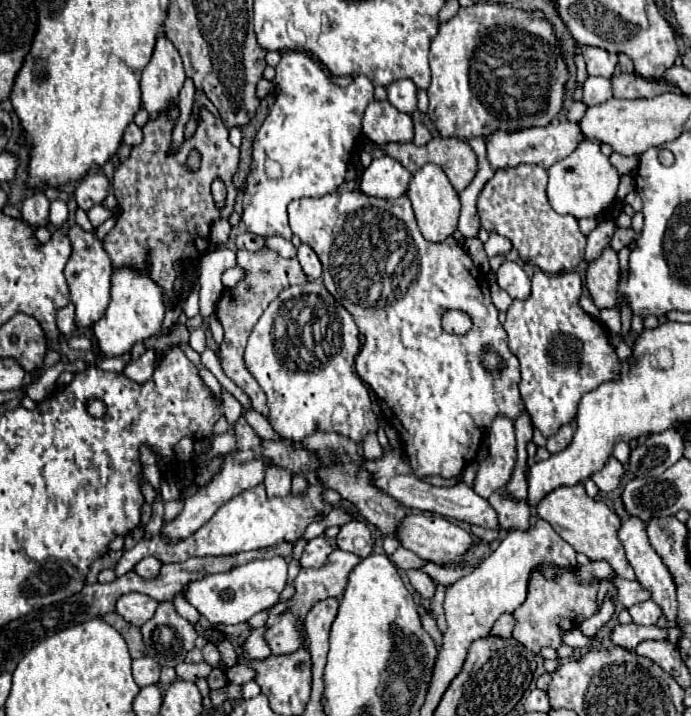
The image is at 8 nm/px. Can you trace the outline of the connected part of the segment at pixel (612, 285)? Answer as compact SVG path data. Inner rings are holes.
M605 247L601 257L589 263L587 277L585 277L587 289L591 293L593 303L599 309L613 309L619 307L619 259L617 251L611 247Z

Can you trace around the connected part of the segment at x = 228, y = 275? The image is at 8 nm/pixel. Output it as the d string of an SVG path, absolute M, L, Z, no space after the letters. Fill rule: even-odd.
M233 267L233 269L223 271L223 275L221 275L221 283L229 289L229 287L233 287L241 277L243 277L243 271L241 271L239 267Z

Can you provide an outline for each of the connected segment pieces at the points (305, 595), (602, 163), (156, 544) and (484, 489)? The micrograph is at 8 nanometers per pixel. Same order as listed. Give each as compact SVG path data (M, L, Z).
M335 549L327 563L319 569L301 569L299 575L295 577L293 581L293 589L295 589L295 595L287 601L281 601L277 603L271 611L269 611L269 617L265 621L265 641L267 645L271 647L271 653L273 655L287 655L287 653L295 653L299 649L307 649L307 635L305 631L301 631L297 625L301 621L305 621L307 613L311 611L311 607L327 597L341 597L343 591L345 591L345 585L347 585L347 577L351 573L351 569L361 561L361 557L353 555L353 553L347 553L347 551L341 551L341 549Z
M583 139L569 157L549 167L547 197L551 207L561 215L573 215L575 219L597 219L613 205L617 197L619 181L621 177L617 169L611 165L609 157L601 153L599 143L591 139Z
M319 481L315 485L309 485L305 493L299 495L285 495L285 497L269 497L265 493L265 485L251 487L233 499L229 499L197 533L191 537L167 545L161 535L155 535L153 539L141 539L133 549L127 549L123 557L115 565L115 575L123 577L123 573L129 573L135 569L135 565L145 559L147 555L153 555L161 559L163 563L177 563L187 561L189 557L203 557L203 555L233 555L241 551L253 551L253 549L265 549L271 545L279 545L283 541L297 541L307 525L315 521L317 515L329 515L331 505L323 499L325 485Z
M495 417L495 421L489 427L489 455L479 465L479 471L475 475L473 491L489 499L491 493L495 493L499 487L507 483L515 469L515 429L513 421L509 417Z

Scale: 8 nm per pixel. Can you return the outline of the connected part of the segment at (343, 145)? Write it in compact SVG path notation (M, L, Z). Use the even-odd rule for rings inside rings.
M285 51L275 73L281 93L253 141L253 163L243 193L243 223L247 231L259 237L281 235L291 239L287 205L299 197L327 195L343 185L351 149L361 135L363 111L375 97L375 87L363 75L357 75L347 87L335 85L319 59L305 51ZM269 161L279 165L279 177L269 175Z

